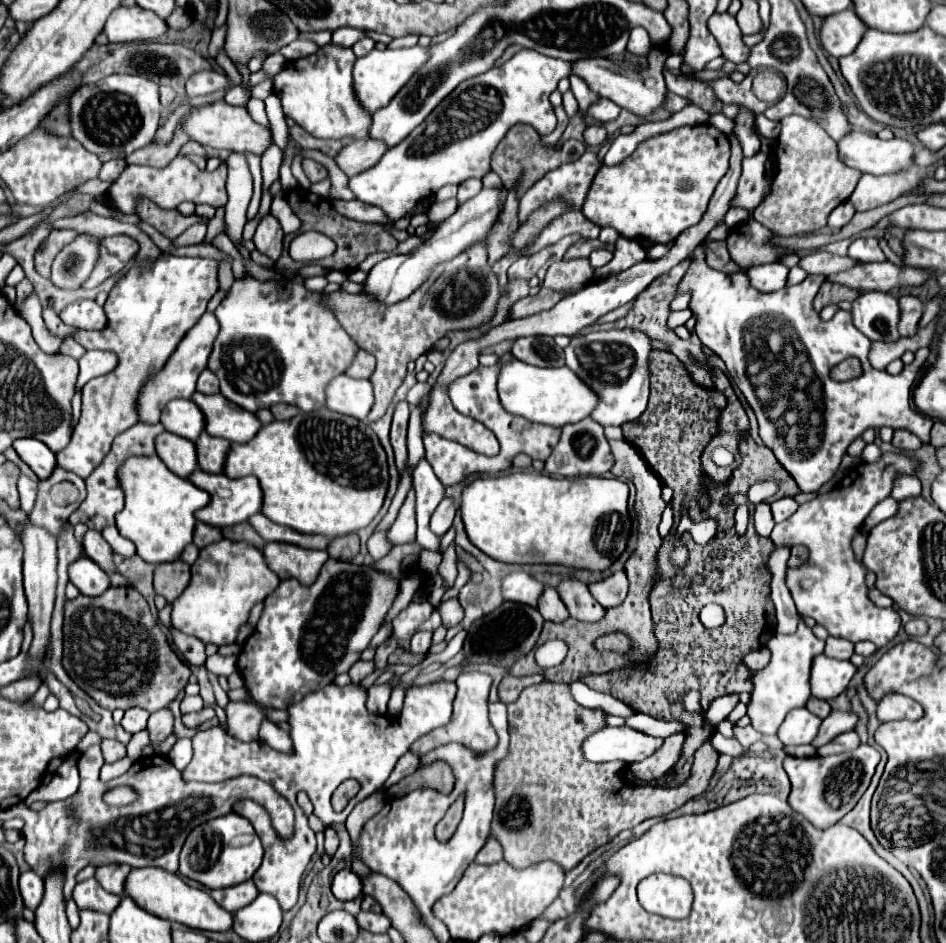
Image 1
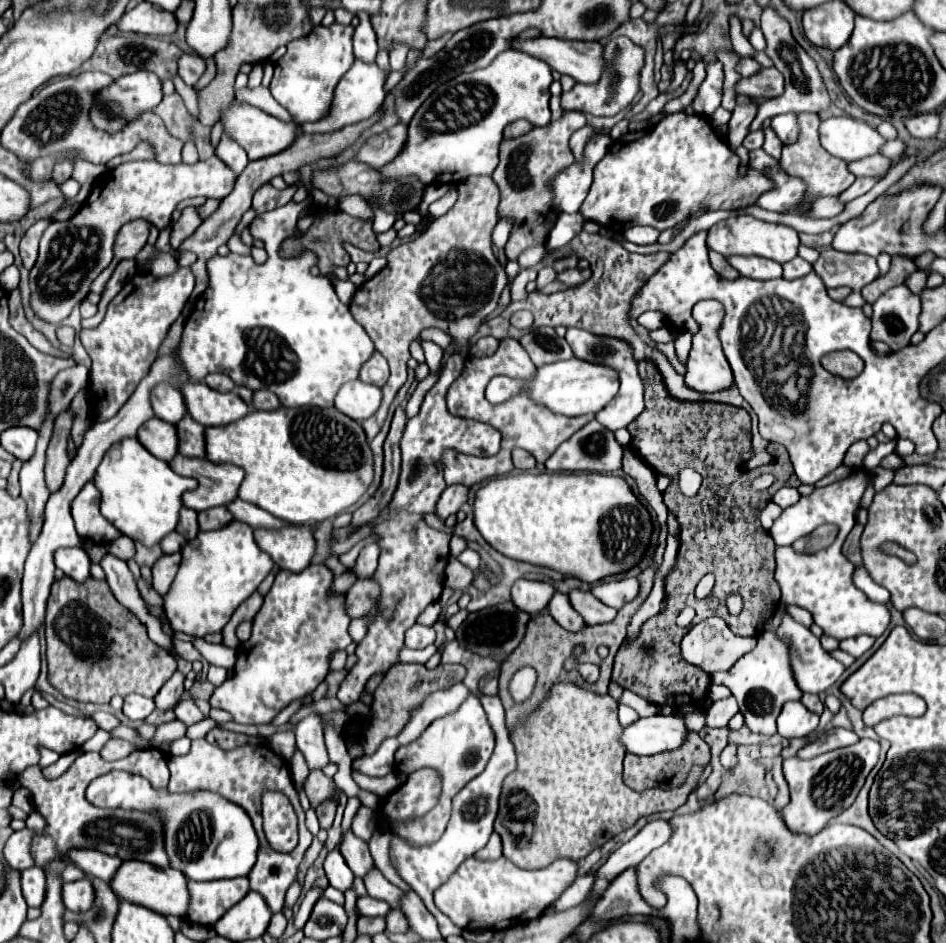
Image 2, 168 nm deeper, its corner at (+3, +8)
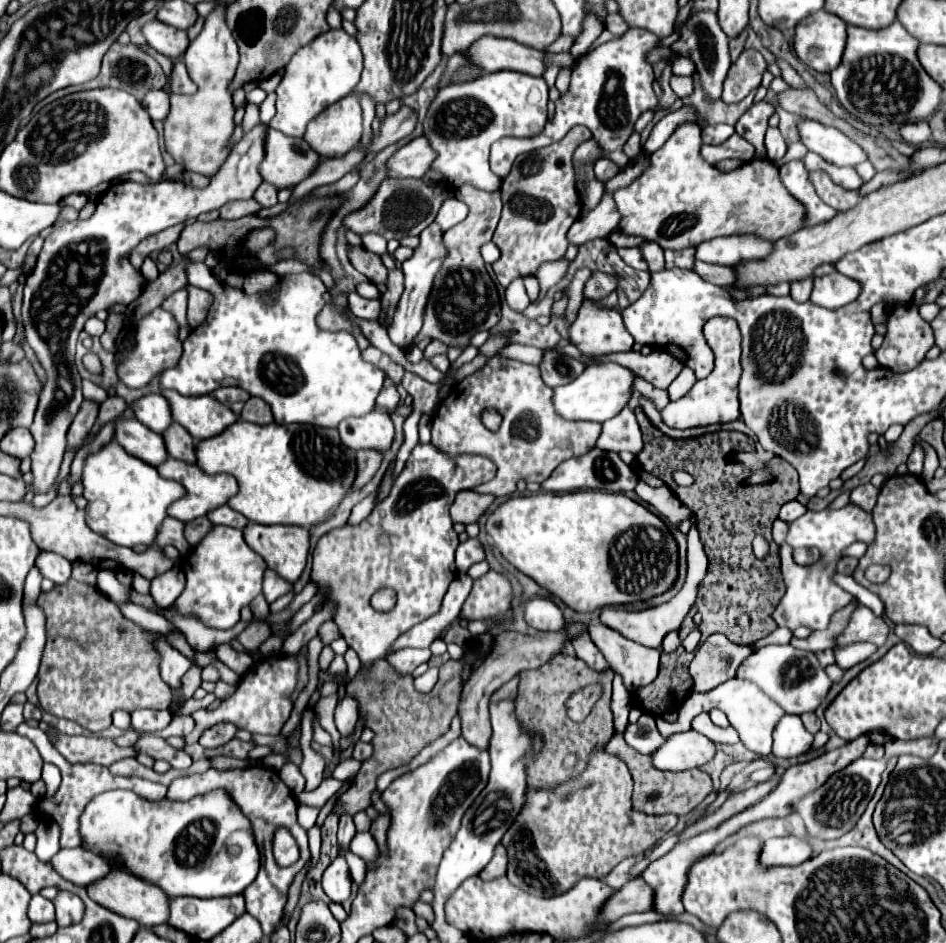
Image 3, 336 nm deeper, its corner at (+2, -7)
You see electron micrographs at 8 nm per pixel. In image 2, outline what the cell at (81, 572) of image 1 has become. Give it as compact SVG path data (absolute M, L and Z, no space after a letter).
M59 548L55 552L55 566L61 568L75 582L83 582L91 576L91 558L83 548Z

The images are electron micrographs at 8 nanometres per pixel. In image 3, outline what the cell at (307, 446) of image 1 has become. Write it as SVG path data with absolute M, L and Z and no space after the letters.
M236 421L224 435L198 441L196 465L206 473L228 473L238 481L238 493L228 499L228 507L236 509L244 517L260 525L300 525L312 527L326 521L350 491L356 477L356 453L340 443L336 429L312 427L312 425L254 425Z

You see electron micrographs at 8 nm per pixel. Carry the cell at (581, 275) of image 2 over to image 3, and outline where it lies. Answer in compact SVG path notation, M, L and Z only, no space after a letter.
M596 271L596 273L588 279L588 283L586 283L586 287L584 287L584 295L586 295L588 299L604 299L604 297L608 297L616 287L618 287L618 283L616 283L616 277L614 277L614 275Z

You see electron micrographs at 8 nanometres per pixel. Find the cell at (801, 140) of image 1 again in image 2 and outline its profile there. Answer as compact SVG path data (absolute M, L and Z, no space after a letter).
M797 114L797 124L799 124L799 138L797 142L783 146L783 156L781 156L781 170L793 178L801 178L807 186L807 200L803 204L799 204L797 208L789 208L783 214L793 214L793 216L803 216L809 208L813 198L821 198L821 196L839 196L843 190L847 190L853 182L855 176L849 172L847 162L843 162L841 158L831 156L819 142L819 124L821 118L817 114Z

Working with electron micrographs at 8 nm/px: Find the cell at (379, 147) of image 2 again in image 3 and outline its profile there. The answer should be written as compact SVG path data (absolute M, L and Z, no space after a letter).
M416 137L404 147L400 147L388 161L390 177L394 179L420 179L432 167L436 151L432 151L426 137Z

